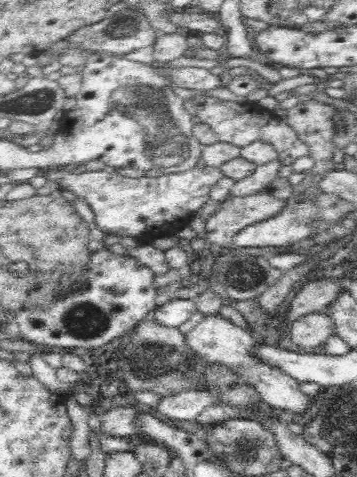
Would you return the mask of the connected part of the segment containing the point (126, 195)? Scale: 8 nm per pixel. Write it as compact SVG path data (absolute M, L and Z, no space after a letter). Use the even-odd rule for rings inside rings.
M194 167L181 174L163 174L159 177L131 178L117 172L90 171L71 173L71 168L47 168L42 172L46 180L57 181L61 190L70 190L88 202L94 214L94 222L105 234L137 238L141 234L162 234L177 232L181 220L192 216L205 202L209 201L211 187L223 178L220 167Z

